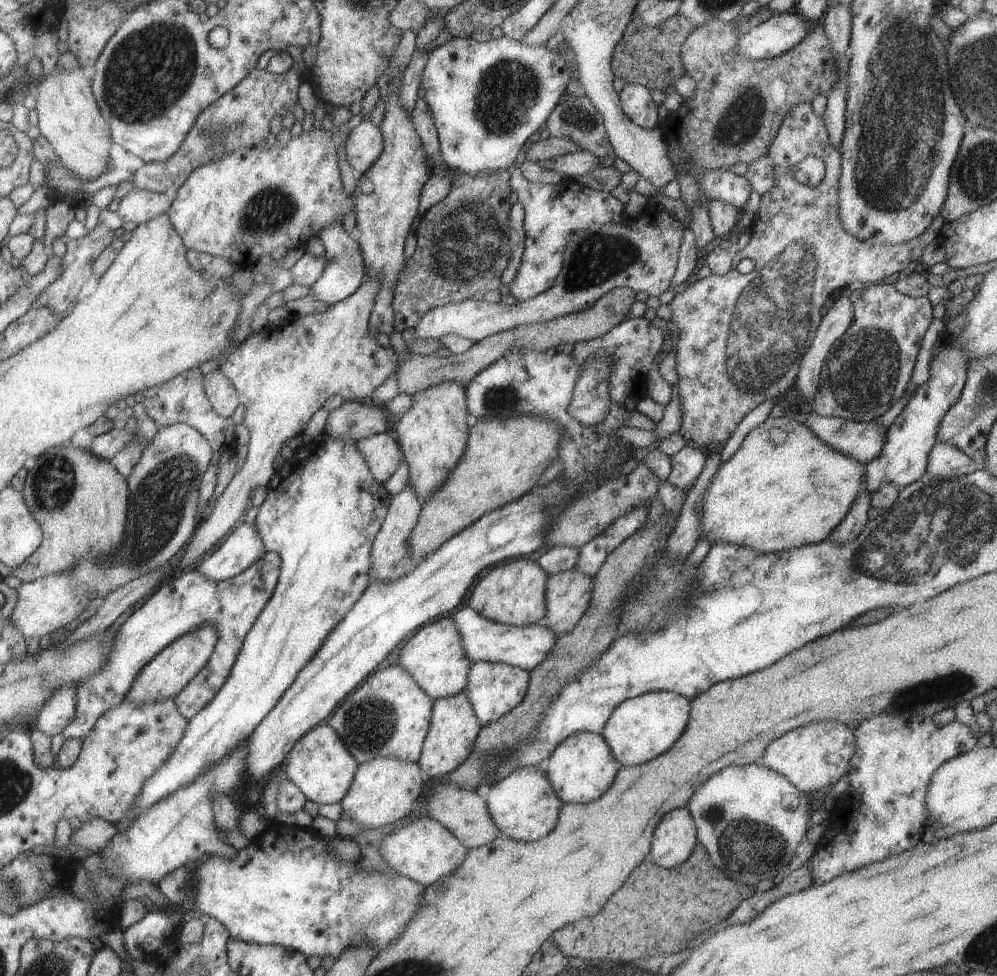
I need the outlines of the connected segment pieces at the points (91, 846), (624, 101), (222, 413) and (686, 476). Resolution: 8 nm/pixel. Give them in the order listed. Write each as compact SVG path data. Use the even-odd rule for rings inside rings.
M90 818L72 832L68 846L83 846L91 853L98 853L118 830L116 825L103 819Z
M625 83L618 98L621 111L630 122L643 129L657 126L657 105L645 86Z
M217 368L203 375L202 383L213 410L221 418L230 417L240 404L232 382Z
M684 446L675 455L670 456L670 459L671 468L667 482L675 488L688 491L703 470L703 452L693 446Z

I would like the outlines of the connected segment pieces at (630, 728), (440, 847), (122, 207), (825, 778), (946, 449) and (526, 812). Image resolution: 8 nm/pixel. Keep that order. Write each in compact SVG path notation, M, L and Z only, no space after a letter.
M651 691L621 702L613 709L601 729L615 760L623 766L647 762L673 746L689 718L689 700L673 691Z
M421 816L392 831L381 839L379 850L395 874L424 887L457 870L468 851L448 828L429 816Z
M133 188L112 207L122 222L127 221L137 225L155 218L157 214L167 213L170 205L171 200L167 200L164 194Z
M815 722L795 728L781 738L773 740L763 756L763 766L782 774L797 790L810 796L823 786L833 786L849 770L849 759L855 750L851 730L839 722Z
M937 443L930 448L926 458L926 472L936 480L965 476L981 468L974 460L963 454L957 447Z
M542 766L515 767L484 790L483 799L500 836L518 841L533 841L549 834L557 824L561 808L561 800L554 793Z

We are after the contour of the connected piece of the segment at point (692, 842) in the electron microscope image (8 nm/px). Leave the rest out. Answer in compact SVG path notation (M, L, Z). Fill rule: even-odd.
M685 808L667 812L651 838L651 862L662 869L672 869L685 862L697 844L696 826Z

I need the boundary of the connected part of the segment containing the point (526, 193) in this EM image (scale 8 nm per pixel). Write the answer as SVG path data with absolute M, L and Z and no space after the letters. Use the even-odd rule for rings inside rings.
M515 167L510 172L510 184L524 211L525 248L515 278L509 284L509 295L520 302L546 292L554 284L561 269L561 254L571 232L592 223L603 225L624 221L624 204L607 192L580 187L568 180L555 185L531 183L525 180L519 168Z

